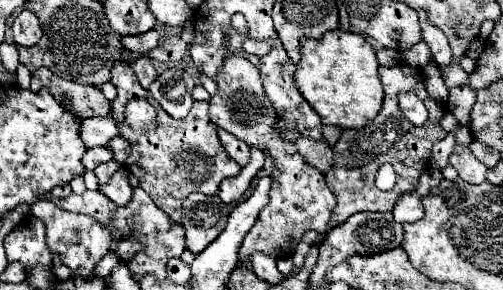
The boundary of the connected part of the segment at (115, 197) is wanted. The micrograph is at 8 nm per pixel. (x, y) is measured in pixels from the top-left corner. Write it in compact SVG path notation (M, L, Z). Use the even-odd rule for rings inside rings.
M125 167L117 169L117 173L111 177L107 185L101 185L99 191L111 199L115 205L127 205L133 195L133 187L129 185L129 171Z

